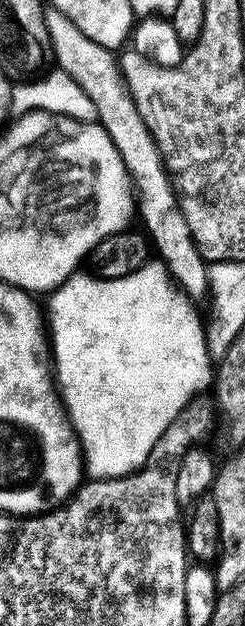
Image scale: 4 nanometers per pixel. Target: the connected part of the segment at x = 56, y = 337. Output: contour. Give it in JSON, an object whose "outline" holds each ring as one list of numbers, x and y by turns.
{"outline":[[149,262,144,268,140,268,139,271,129,274,125,278,113,278,112,280,102,279,95,274,90,275,76,274,70,276,50,293,51,324,49,320,49,344,50,347,51,344,55,347,53,380,57,385,57,392,61,397,61,404,65,409,66,416,77,437,86,475,93,480,106,480,108,476,128,476,130,472,142,468,143,463,147,461,147,456,153,450,157,438,161,438,170,424,180,419,188,411,187,403,198,392,203,392,206,388,208,391,212,387,213,364,203,360,203,334,196,320,187,313,186,306,177,296,177,294,179,295,177,286,171,279,171,273,167,271,166,267,155,262]]}

